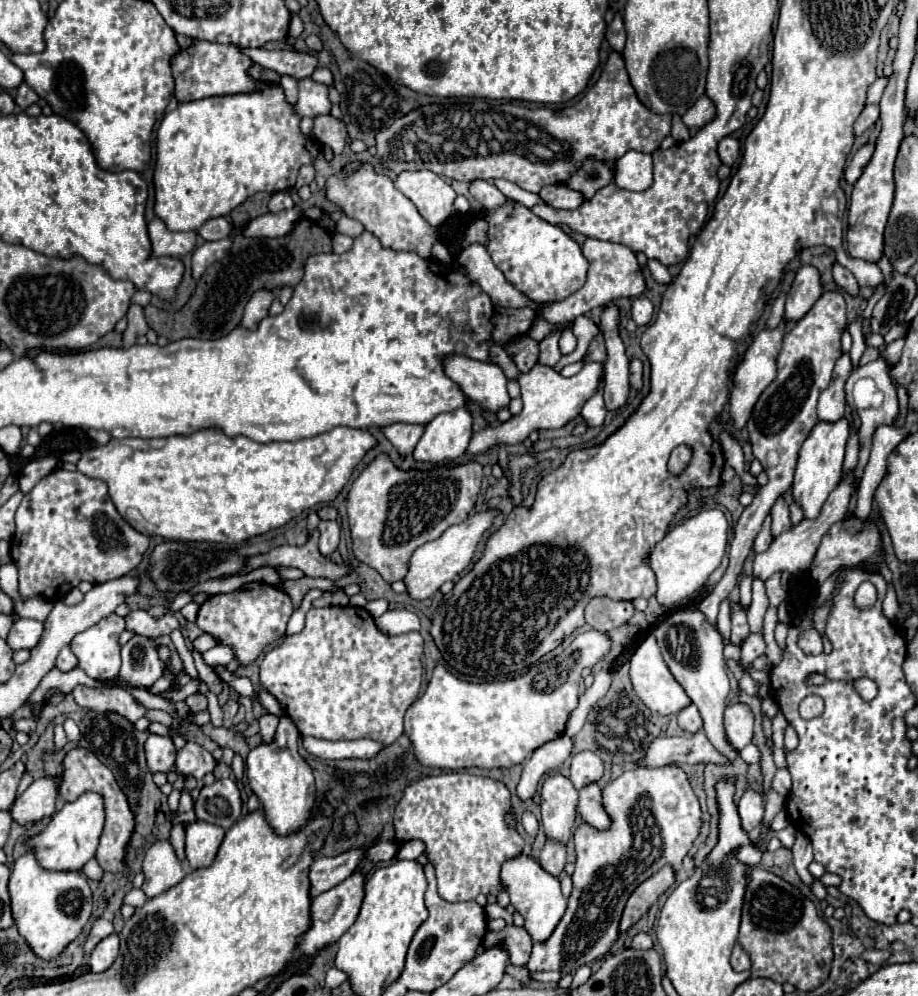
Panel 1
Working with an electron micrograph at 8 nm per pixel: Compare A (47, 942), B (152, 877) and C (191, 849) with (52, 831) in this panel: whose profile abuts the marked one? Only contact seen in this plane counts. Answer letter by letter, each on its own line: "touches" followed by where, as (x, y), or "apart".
A: touches (50, 868)
B: apart
C: apart

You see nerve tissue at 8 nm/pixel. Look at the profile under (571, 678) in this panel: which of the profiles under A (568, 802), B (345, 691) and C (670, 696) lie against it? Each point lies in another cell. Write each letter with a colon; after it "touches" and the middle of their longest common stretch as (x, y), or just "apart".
A: apart
B: touches (406, 711)
C: apart

